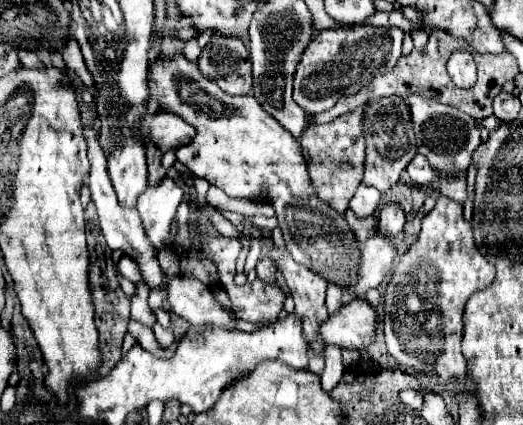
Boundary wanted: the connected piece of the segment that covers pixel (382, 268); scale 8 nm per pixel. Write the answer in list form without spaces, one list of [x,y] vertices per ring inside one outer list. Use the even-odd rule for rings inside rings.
[[[377,234],[367,242],[359,244],[359,250],[361,250],[361,266],[359,266],[357,282],[349,286],[349,292],[355,298],[363,296],[369,288],[377,288],[391,272],[395,244],[389,238]]]

